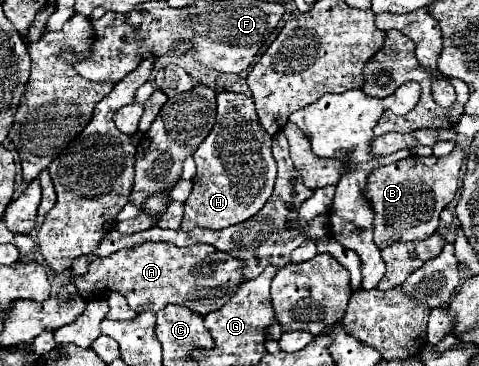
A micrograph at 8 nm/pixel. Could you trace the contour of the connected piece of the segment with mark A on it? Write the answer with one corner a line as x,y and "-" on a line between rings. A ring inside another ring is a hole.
145,242
107,258
95,258
83,278
73,276
73,286
77,294
85,294
89,300
105,300
109,292
121,292
135,312
159,312
169,304
179,304
205,316
223,308
245,282
241,264
239,258
207,244
177,248
163,242

